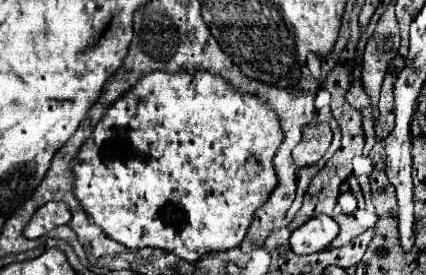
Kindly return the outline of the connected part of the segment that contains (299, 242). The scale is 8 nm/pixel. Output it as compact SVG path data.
M319 214L305 222L301 228L297 228L291 234L289 244L295 254L313 254L325 250L337 238L337 234L339 224L331 216Z

